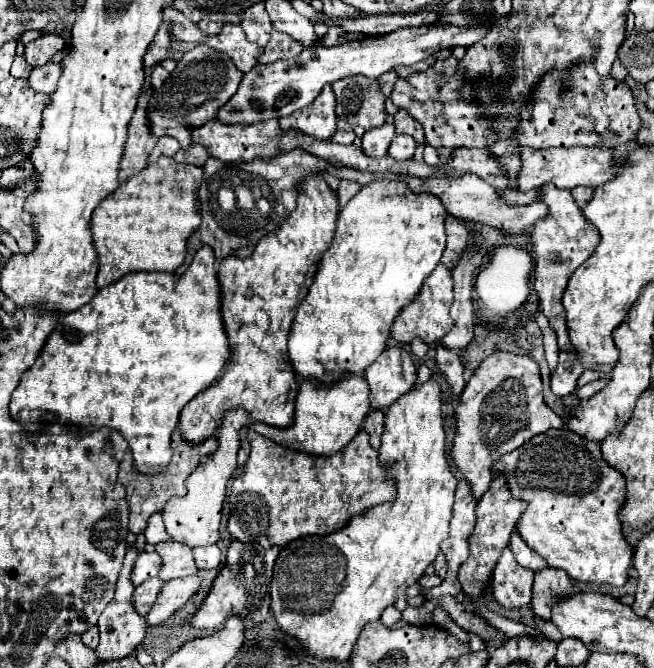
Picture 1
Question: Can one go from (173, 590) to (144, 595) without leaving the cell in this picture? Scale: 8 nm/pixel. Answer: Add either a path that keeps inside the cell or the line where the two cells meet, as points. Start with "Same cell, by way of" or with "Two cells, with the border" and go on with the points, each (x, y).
Two cells, with the border (145, 616), (158, 600), (158, 595), (165, 582)

